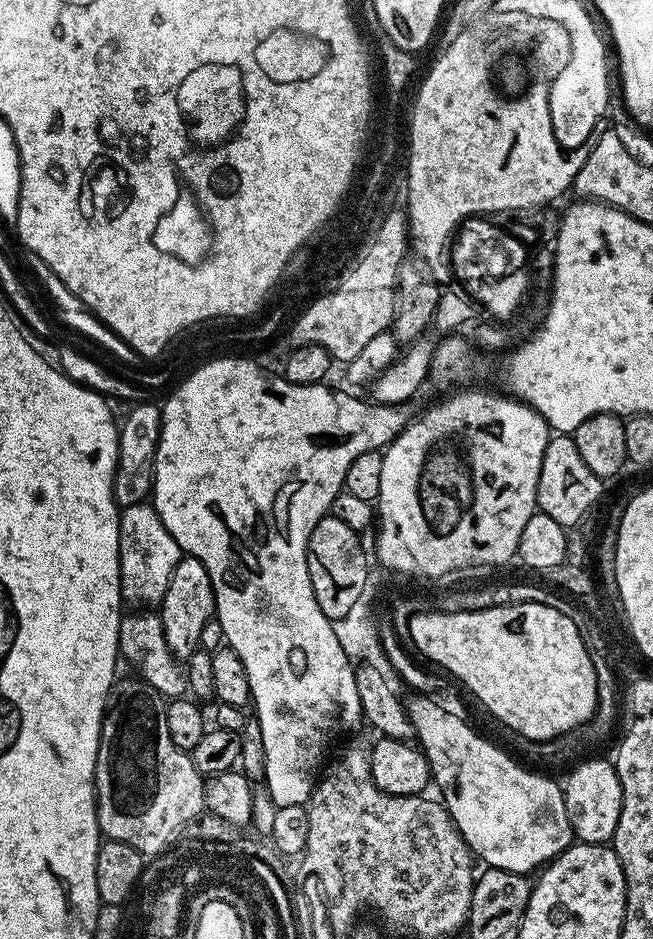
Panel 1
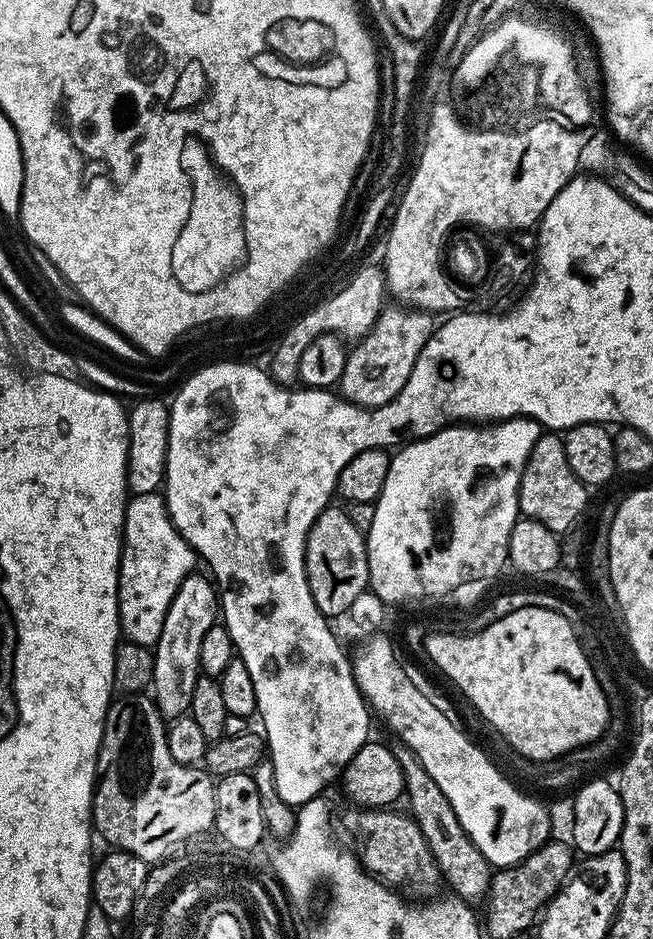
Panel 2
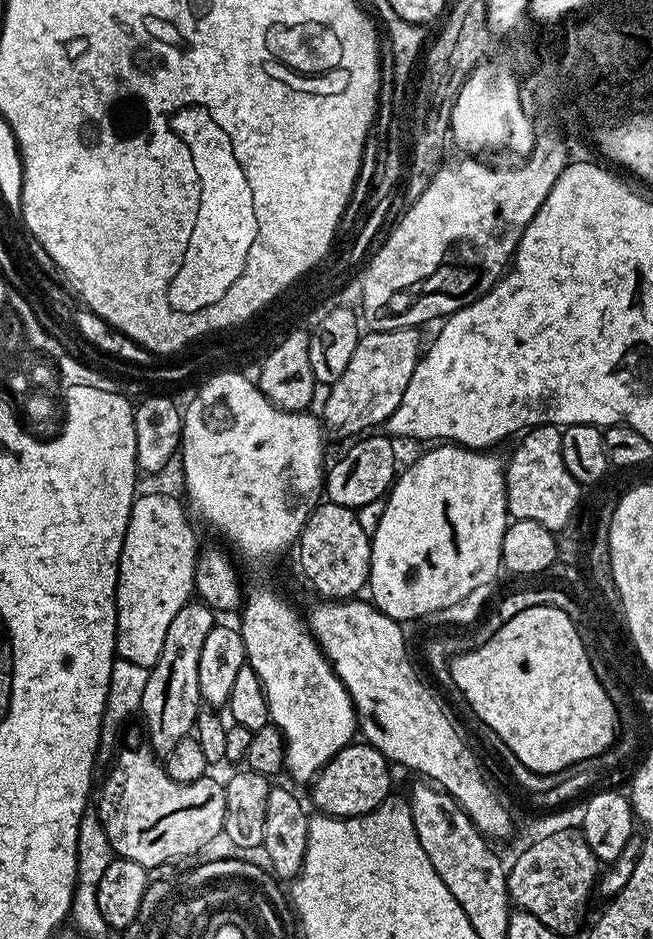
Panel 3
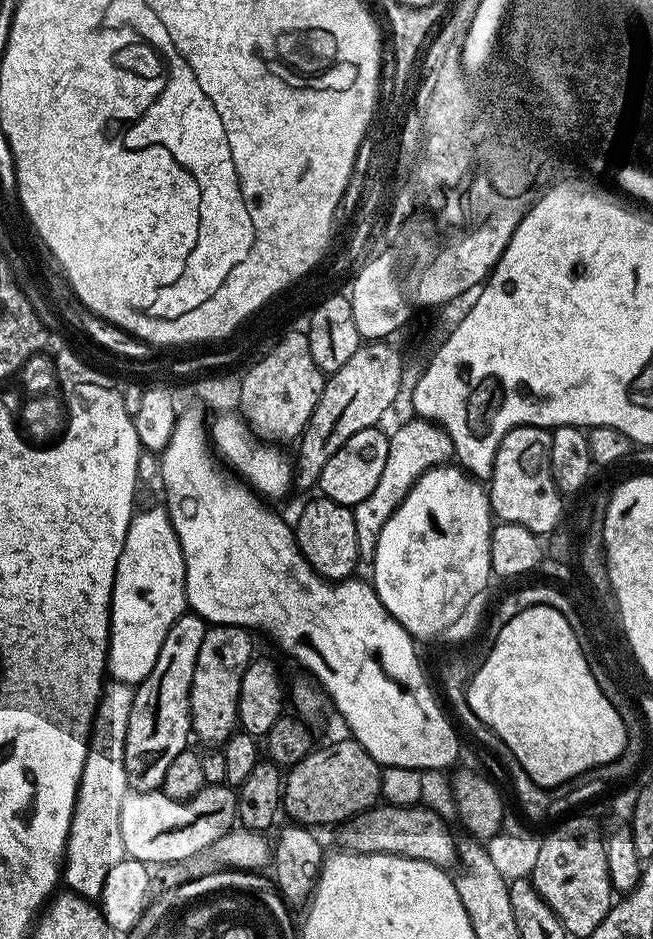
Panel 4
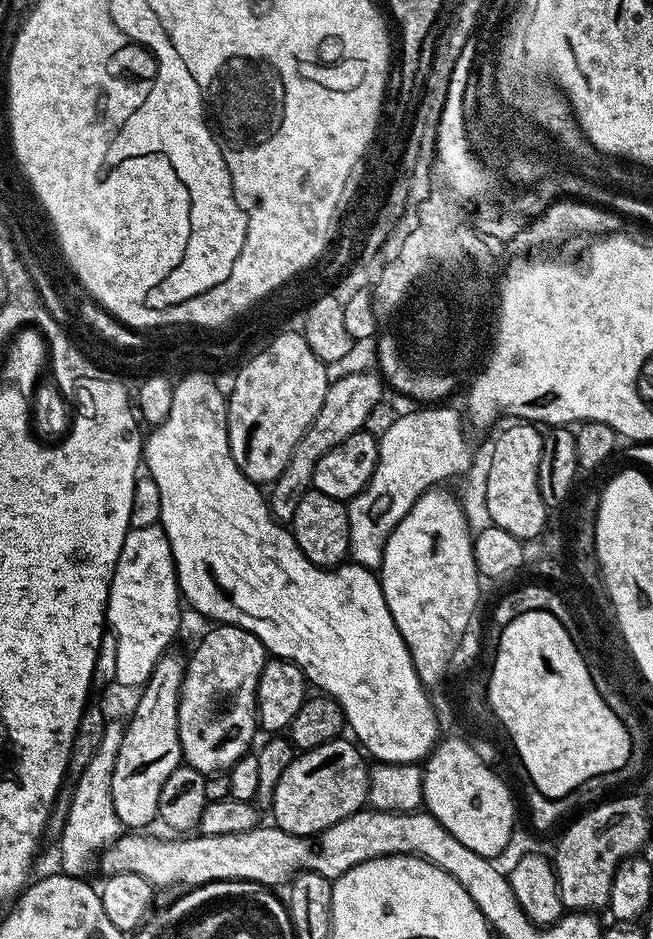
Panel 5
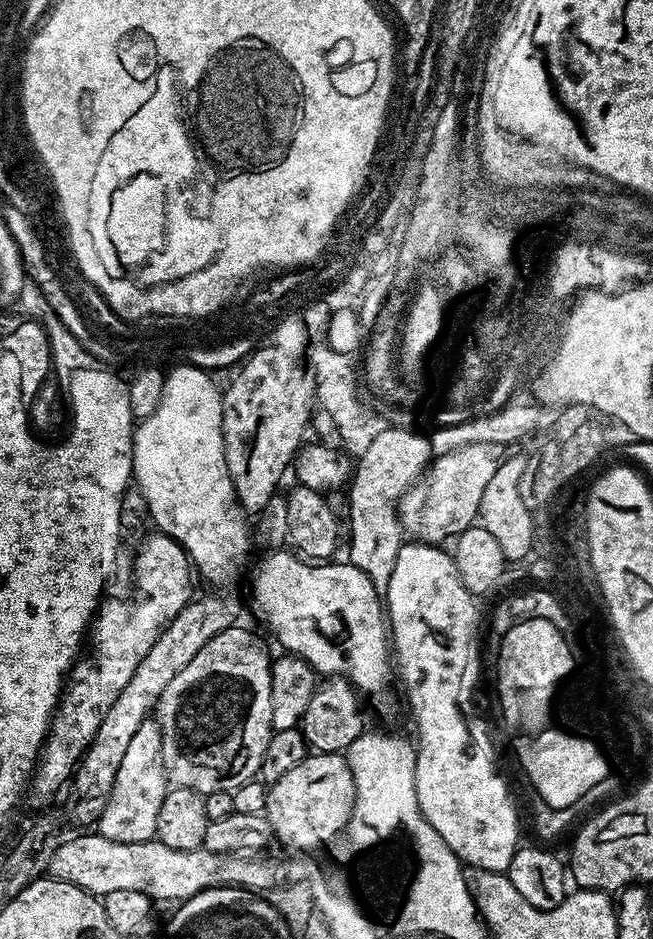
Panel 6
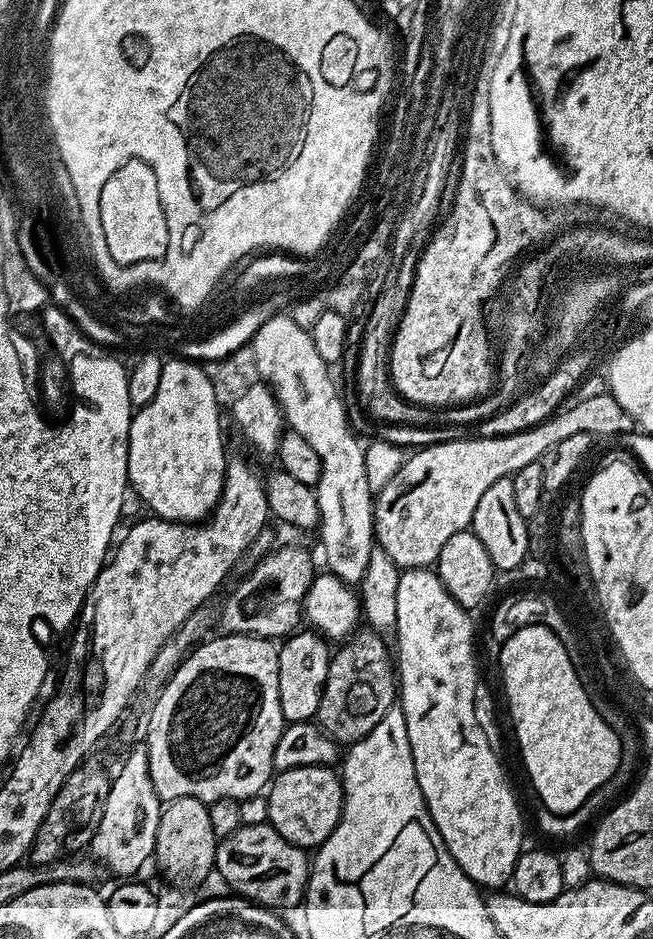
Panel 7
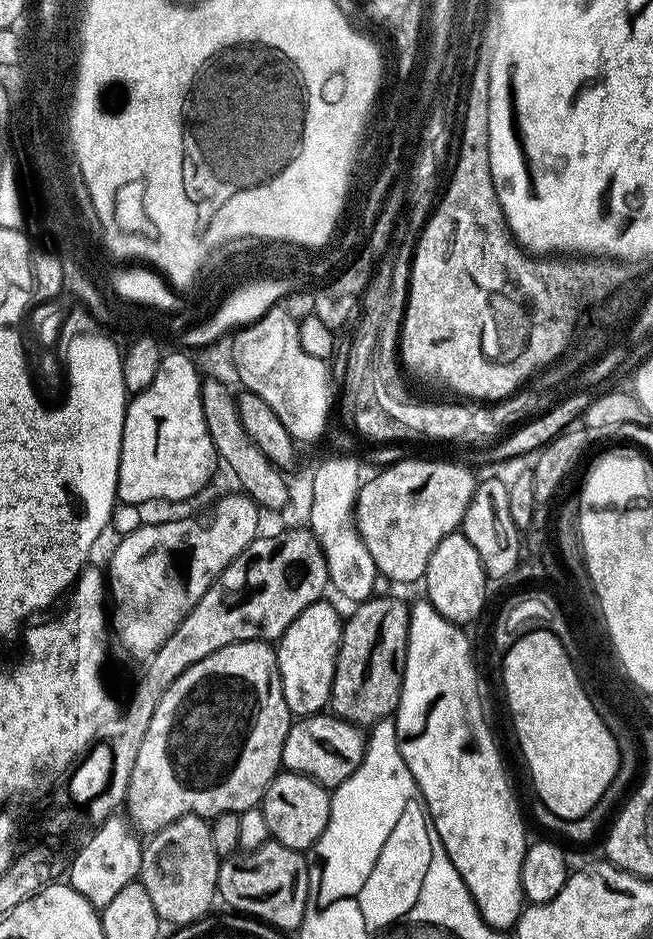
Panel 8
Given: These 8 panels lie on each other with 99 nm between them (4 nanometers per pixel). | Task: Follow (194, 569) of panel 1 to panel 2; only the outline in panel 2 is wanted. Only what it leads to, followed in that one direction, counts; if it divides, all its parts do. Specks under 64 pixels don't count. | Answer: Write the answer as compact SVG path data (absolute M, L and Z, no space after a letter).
M200 572L190 573L180 584L154 645L154 670L150 688L154 693L156 709L165 721L177 720L188 712L196 680L202 674L198 658L198 653L202 651L202 640L217 623L219 612L219 593L213 581L209 577L204 578Z

